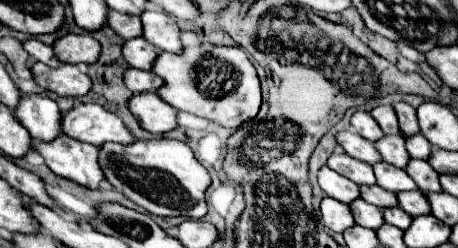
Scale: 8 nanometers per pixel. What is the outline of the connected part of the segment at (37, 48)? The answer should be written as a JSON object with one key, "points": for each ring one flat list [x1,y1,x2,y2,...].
{"points":[[36,39,24,41,24,49,30,53,30,57,34,57,34,59,38,59,38,61,50,65,50,67,58,67,60,65,60,61,56,61,56,55,54,55,52,47,48,47,48,45,44,45,44,43,36,41]]}

